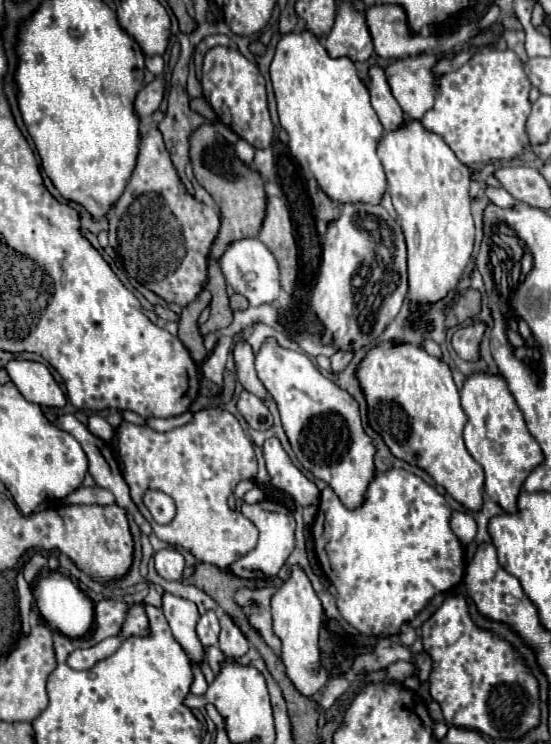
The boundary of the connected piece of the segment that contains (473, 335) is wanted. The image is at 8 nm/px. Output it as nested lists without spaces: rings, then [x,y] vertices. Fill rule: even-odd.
[[[475,322],[471,328],[459,328],[453,334],[453,348],[463,360],[477,360],[483,330],[485,330],[485,326]]]

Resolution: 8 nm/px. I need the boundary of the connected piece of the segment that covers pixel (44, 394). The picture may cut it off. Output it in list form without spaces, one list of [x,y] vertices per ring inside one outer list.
[[[11,358],[7,364],[7,374],[29,402],[35,402],[39,406],[57,406],[57,408],[65,404],[65,394],[59,388],[59,384],[53,380],[45,364]]]

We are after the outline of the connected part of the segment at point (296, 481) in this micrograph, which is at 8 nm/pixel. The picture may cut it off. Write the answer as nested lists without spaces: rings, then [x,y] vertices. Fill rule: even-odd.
[[[267,438],[263,444],[263,458],[271,478],[271,486],[287,492],[301,506],[313,506],[319,502],[319,488],[311,482],[289,458],[277,438]]]

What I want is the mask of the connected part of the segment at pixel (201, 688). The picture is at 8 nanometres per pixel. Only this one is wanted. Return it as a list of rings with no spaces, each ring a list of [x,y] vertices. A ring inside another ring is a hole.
[[[191,662],[191,670],[193,670],[193,682],[191,682],[191,694],[197,694],[197,696],[203,696],[205,694],[205,690],[207,690],[207,682],[205,682],[205,676],[203,676],[203,672],[197,668],[197,664],[195,662]]]

